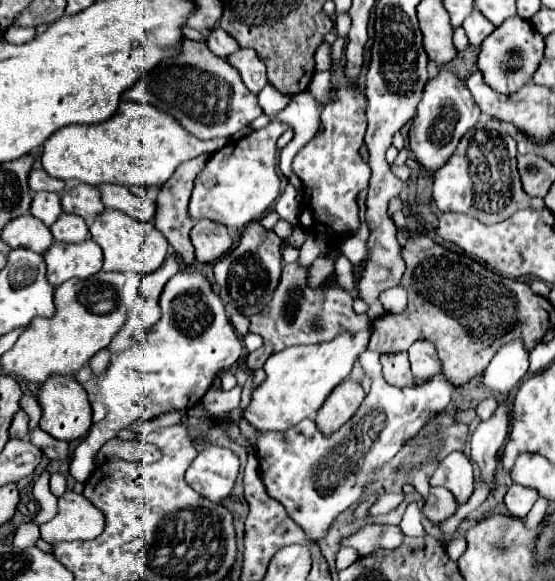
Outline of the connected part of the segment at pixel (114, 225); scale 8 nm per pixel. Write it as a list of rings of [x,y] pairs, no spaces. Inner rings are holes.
[[[104,209],[102,215],[98,215],[90,223],[88,229],[90,229],[92,239],[102,247],[102,253],[104,253],[102,269],[104,271],[134,271],[144,277],[156,271],[164,263],[168,241],[166,237],[162,237],[162,233],[158,233],[158,229],[154,229],[152,223],[136,221],[122,211]]]

